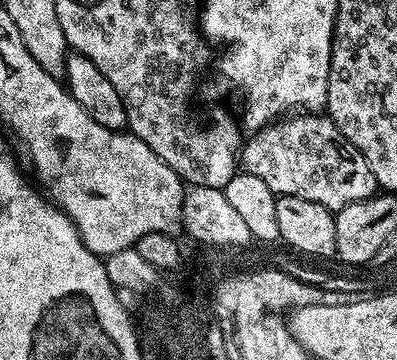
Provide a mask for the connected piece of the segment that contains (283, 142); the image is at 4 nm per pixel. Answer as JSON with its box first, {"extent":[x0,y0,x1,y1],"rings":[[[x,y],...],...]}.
{"extent":[241,111,377,211],"rings":[[[306,111],[300,112],[298,115],[287,115],[278,121],[272,121],[263,129],[256,129],[250,134],[251,138],[246,138],[246,141],[241,147],[241,169],[242,172],[249,175],[257,175],[257,179],[261,179],[275,194],[280,197],[300,197],[301,199],[309,199],[313,203],[321,203],[321,207],[338,211],[344,209],[349,203],[357,203],[361,199],[369,199],[376,196],[377,186],[375,176],[369,167],[369,163],[365,159],[365,155],[361,155],[361,151],[357,147],[353,147],[353,143],[349,143],[342,135],[339,128],[331,122],[330,117],[320,115],[319,113],[309,113]]]}

